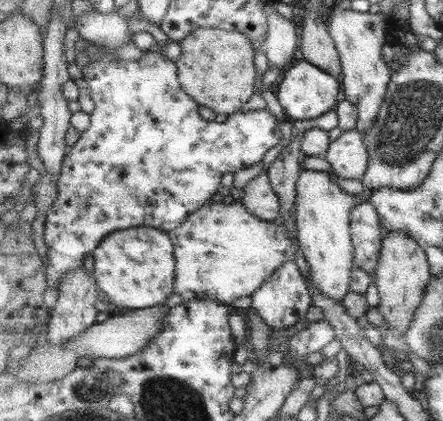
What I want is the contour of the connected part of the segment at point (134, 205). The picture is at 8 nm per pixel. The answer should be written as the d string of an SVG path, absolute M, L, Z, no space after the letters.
M154 50L145 52L140 59L136 61L115 59L111 55L97 55L91 59L89 65L83 67L84 79L89 83L91 88L91 98L96 102L96 109L91 115L91 123L89 128L82 132L79 142L73 145L67 153L63 163L62 172L59 177L59 199L55 205L46 213L46 224L44 237L46 246L48 247L48 264L47 274L49 286L57 289L59 280L70 271L79 269L85 264L85 258L88 254L92 254L101 244L102 241L112 233L128 230L134 227L150 227L161 229L162 232L170 233L177 228L182 227L189 219L191 214L198 212L205 204L211 202L214 196L219 193L219 186L223 180L223 174L227 172L239 172L243 168L261 164L265 154L272 148L275 148L281 138L283 132L277 124L275 117L266 108L254 111L237 111L234 115L227 116L225 122L215 122L203 120L199 114L199 103L182 87L178 75L178 65L175 61L166 58L165 54L155 52Z

